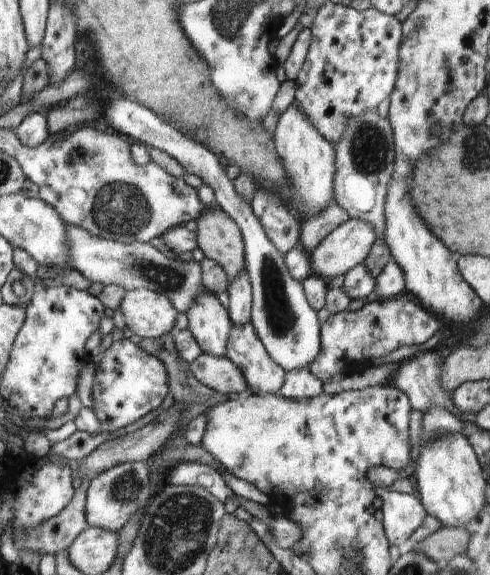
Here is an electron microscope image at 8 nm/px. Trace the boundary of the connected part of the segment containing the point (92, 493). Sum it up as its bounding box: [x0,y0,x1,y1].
[86,462,152,533]

